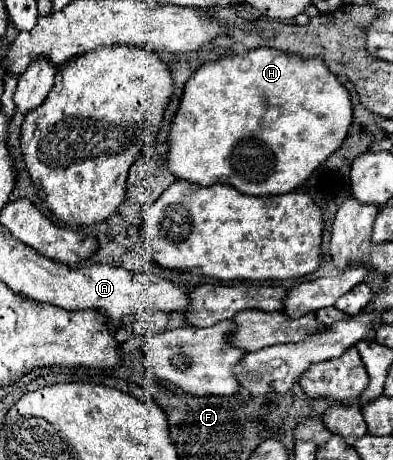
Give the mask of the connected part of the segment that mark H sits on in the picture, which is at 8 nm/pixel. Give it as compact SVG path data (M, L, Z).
M259 47L245 55L221 57L203 63L185 83L179 111L169 131L167 167L177 179L209 187L213 183L233 185L245 195L291 193L333 155L347 137L353 121L349 91L329 71L321 57L301 57Z

